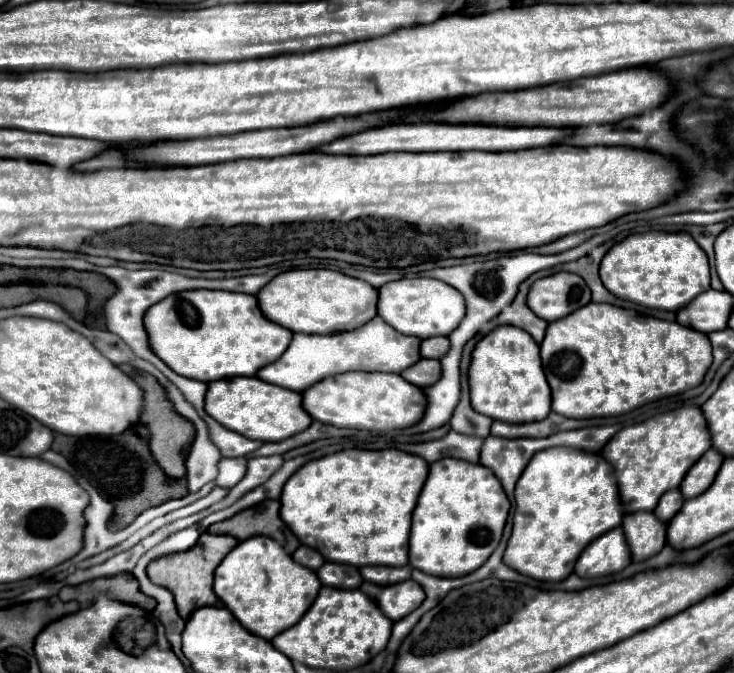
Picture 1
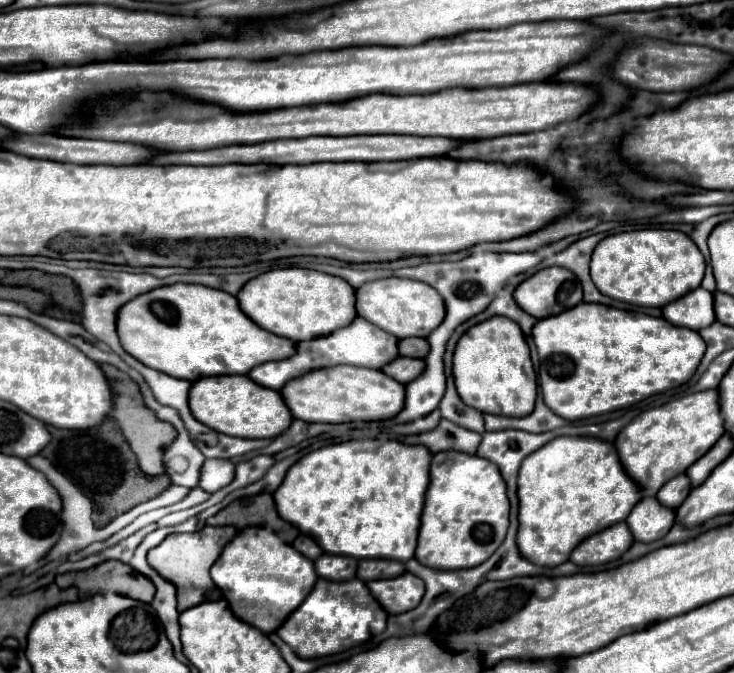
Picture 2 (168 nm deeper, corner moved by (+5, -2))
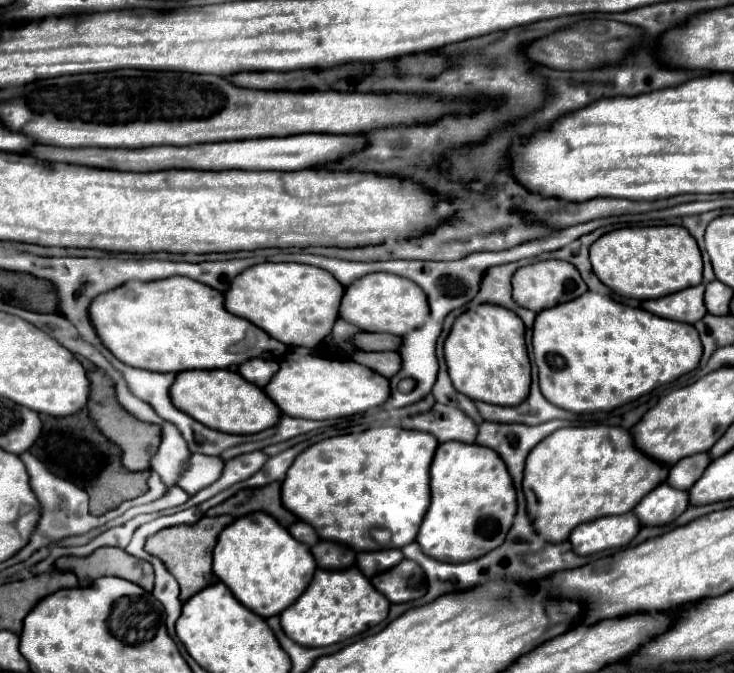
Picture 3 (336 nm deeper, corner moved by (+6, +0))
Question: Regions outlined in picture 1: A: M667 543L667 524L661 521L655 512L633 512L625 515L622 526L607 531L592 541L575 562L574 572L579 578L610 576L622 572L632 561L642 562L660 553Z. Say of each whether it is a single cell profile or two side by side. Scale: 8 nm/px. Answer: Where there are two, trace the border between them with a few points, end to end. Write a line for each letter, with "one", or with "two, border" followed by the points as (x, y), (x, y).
A: two, border (622, 526), (623, 537), (627, 543), (632, 560)

